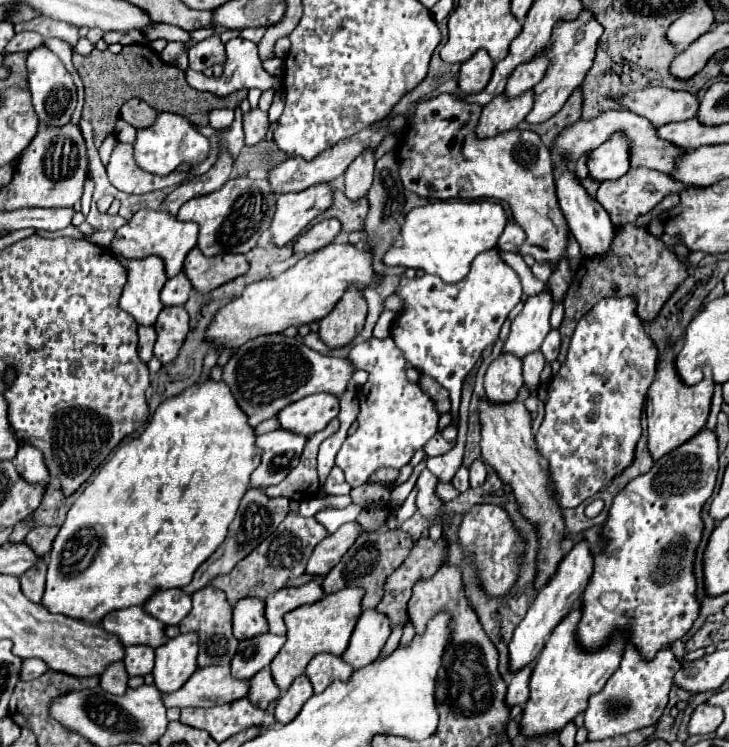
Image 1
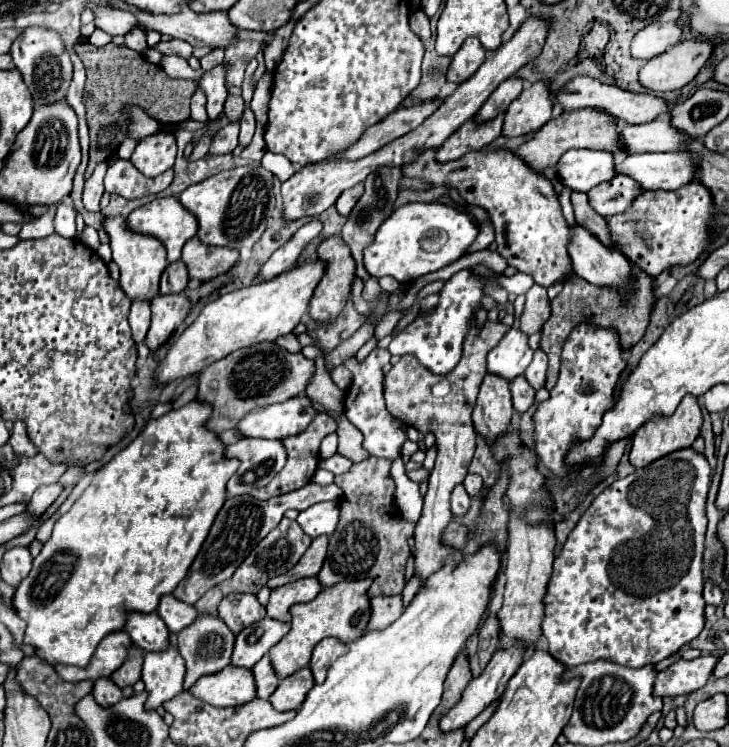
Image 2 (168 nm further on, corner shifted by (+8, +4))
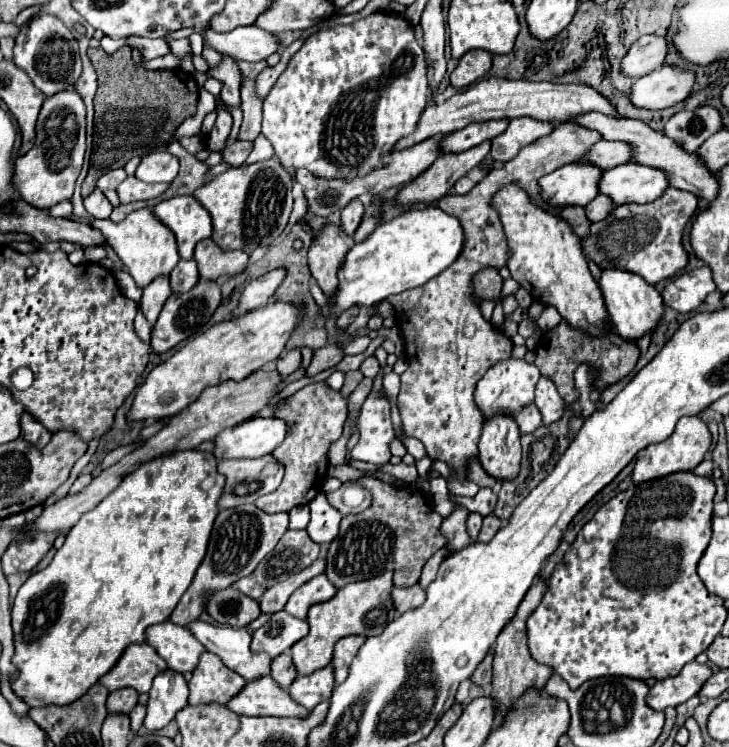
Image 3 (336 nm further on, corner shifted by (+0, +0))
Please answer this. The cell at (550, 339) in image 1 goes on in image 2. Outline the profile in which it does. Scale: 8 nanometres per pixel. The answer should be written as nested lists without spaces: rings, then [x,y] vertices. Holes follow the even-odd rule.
[[[537,349],[531,365],[525,371],[525,379],[535,391],[539,391],[545,385],[545,371],[547,371],[547,355],[541,349]]]

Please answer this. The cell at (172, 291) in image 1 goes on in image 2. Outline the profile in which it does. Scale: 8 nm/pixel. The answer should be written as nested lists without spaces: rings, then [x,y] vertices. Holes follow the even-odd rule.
[[[175,261],[175,263],[169,263],[167,269],[163,271],[161,275],[161,289],[159,293],[161,295],[169,295],[169,293],[181,293],[185,287],[187,287],[187,267],[183,261]]]

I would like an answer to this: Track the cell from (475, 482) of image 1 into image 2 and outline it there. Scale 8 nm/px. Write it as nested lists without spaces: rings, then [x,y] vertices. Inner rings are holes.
[[[469,473],[469,475],[465,477],[463,485],[465,485],[465,489],[467,489],[467,493],[469,493],[471,497],[479,495],[479,491],[481,491],[481,487],[483,487],[483,483],[481,483],[481,477],[479,477],[479,475],[473,475],[473,473]]]

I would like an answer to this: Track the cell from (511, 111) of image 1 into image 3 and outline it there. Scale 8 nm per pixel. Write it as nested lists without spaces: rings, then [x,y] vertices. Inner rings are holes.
[[[483,141],[481,145],[475,145],[463,153],[441,155],[439,161],[431,165],[431,169],[421,173],[411,185],[405,185],[399,191],[397,203],[411,207],[445,197],[455,185],[455,181],[465,177],[473,167],[477,167],[487,157],[487,153],[491,151],[489,143],[491,141]]]

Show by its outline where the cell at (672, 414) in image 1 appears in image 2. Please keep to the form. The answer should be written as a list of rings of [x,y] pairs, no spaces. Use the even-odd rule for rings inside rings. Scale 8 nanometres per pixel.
[[[685,397],[681,401],[679,409],[671,417],[659,417],[655,421],[649,421],[649,425],[643,425],[633,435],[633,447],[631,447],[631,453],[629,453],[629,463],[635,469],[641,469],[641,467],[653,463],[655,459],[661,459],[661,457],[665,457],[665,455],[669,455],[673,451],[691,447],[691,443],[699,437],[701,425],[703,425],[703,417],[701,417],[699,403],[695,401],[695,397]]]

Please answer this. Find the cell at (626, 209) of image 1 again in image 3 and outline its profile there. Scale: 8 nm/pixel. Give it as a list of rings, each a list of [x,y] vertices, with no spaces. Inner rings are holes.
[[[599,193],[599,195],[585,207],[587,217],[589,217],[591,221],[603,221],[603,217],[607,217],[607,213],[611,213],[611,209],[615,209],[615,207],[611,205],[611,199],[609,199],[609,197],[603,197],[603,193]]]

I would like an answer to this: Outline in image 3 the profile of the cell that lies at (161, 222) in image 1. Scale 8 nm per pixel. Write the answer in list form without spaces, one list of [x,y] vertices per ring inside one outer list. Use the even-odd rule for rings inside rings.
[[[193,195],[165,199],[153,207],[153,215],[175,233],[181,259],[191,259],[195,245],[211,237],[211,215]]]

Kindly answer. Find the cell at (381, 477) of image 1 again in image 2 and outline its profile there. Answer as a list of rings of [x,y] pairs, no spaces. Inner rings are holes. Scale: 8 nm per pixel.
[[[369,457],[361,463],[353,463],[353,467],[335,477],[335,485],[343,489],[341,499],[341,515],[337,529],[329,537],[327,557],[323,569],[319,571],[319,581],[323,587],[331,587],[339,581],[365,579],[371,577],[373,585],[369,595],[399,595],[403,591],[403,571],[409,559],[409,539],[413,537],[415,523],[405,521],[399,511],[381,511],[377,507],[395,507],[393,493],[395,483],[389,477],[391,461]],[[405,539],[405,545],[403,545]]]

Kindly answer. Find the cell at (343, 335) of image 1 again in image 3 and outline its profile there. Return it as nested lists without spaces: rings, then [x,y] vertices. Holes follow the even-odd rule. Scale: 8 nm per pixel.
[[[327,225],[309,249],[311,275],[317,279],[319,287],[329,299],[335,295],[335,289],[339,285],[339,265],[343,265],[343,257],[351,245],[355,245],[351,235],[343,233],[343,229],[337,225]]]

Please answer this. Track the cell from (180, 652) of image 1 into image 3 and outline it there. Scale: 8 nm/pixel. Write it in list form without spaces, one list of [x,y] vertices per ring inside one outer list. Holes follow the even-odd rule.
[[[165,669],[153,679],[153,687],[149,691],[149,703],[147,703],[147,717],[145,727],[149,731],[157,731],[165,727],[179,709],[187,705],[187,681],[181,673],[175,673],[171,669]]]

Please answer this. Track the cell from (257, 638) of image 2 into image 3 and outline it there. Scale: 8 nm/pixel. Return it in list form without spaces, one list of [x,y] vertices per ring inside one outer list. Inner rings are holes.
[[[285,611],[273,613],[271,621],[267,621],[253,633],[251,651],[277,657],[285,653],[291,645],[295,645],[299,639],[303,639],[307,631],[309,631],[307,621],[299,621]]]

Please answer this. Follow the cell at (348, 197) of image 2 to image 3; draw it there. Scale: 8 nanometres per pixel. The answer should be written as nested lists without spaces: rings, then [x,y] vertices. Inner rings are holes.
[[[351,201],[351,205],[347,205],[343,211],[341,211],[341,227],[353,235],[357,225],[361,223],[361,217],[363,217],[363,203],[361,201]]]

